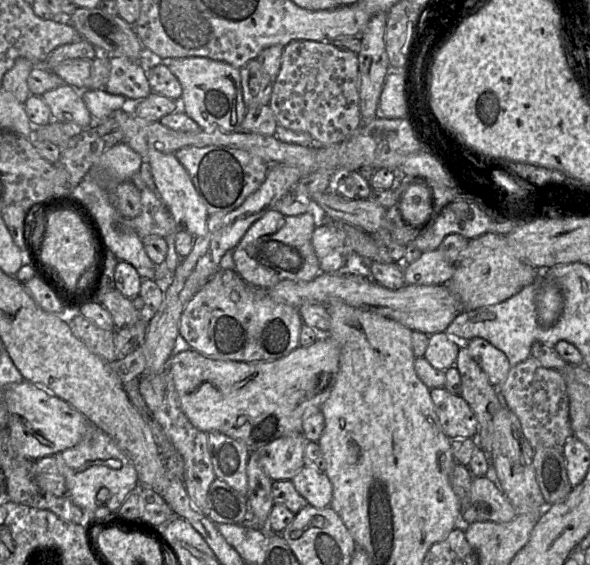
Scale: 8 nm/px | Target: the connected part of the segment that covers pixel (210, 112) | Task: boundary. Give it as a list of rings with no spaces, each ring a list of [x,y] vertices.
[[[206,57],[172,58],[169,70],[182,87],[180,110],[205,131],[238,131],[247,112],[241,88],[240,70],[230,64]]]

